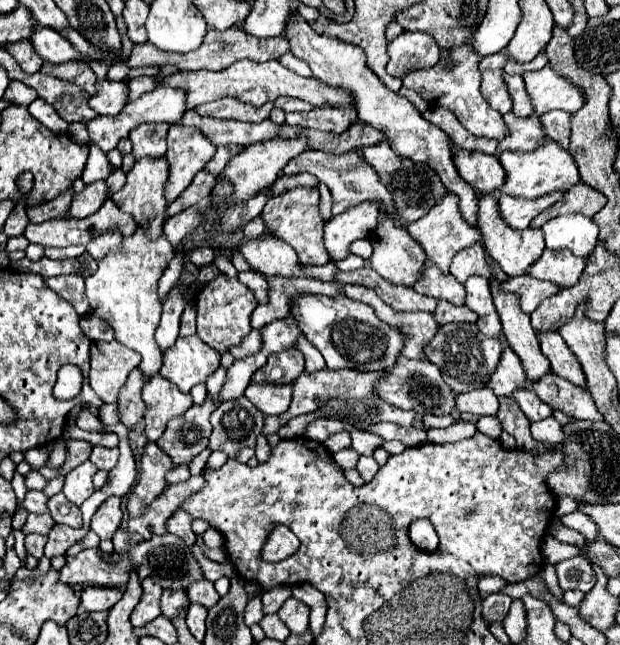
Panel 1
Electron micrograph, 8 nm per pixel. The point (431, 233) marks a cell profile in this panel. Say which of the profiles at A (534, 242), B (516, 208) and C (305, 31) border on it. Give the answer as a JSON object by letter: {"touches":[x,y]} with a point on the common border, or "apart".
{"A":{"touches":[480,232]},"B":"apart","C":{"touches":[460,211]}}

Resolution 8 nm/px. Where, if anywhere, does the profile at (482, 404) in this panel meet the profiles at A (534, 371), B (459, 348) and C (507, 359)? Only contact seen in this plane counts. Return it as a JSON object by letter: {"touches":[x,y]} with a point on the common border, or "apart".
{"A":"apart","B":{"touches":[470,391]},"C":{"touches":[492,391]}}

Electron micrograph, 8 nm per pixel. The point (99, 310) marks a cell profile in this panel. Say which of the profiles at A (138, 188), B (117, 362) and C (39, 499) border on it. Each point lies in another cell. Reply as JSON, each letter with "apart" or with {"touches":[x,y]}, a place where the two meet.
{"A":{"touches":[147,236]},"B":{"touches":[131,349]},"C":"apart"}

